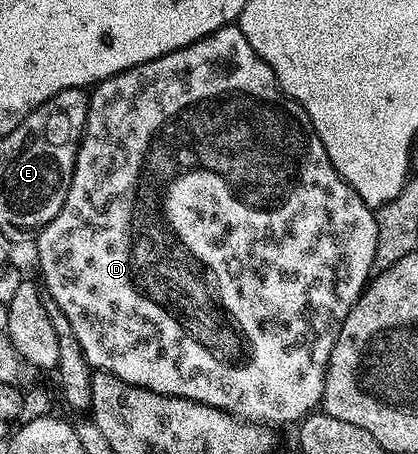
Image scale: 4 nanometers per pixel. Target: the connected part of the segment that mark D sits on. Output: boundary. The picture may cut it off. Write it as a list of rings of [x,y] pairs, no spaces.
[[[225,24],[220,30],[208,34],[180,50],[172,50],[160,58],[132,66],[120,74],[110,76],[107,80],[93,85],[86,105],[86,127],[82,129],[82,138],[78,141],[78,157],[72,174],[72,186],[68,186],[68,198],[64,198],[64,206],[60,210],[60,214],[56,214],[56,218],[52,218],[52,222],[45,224],[37,233],[38,268],[42,271],[43,281],[41,280],[41,283],[44,285],[45,295],[54,300],[60,310],[64,310],[64,318],[68,318],[68,322],[72,326],[72,334],[76,334],[76,338],[80,342],[80,350],[84,350],[84,358],[88,358],[91,369],[99,372],[110,372],[116,378],[120,378],[132,386],[147,388],[156,394],[195,400],[251,422],[263,422],[271,426],[290,423],[293,425],[295,422],[305,420],[321,405],[326,367],[330,361],[332,346],[340,334],[340,326],[344,326],[344,318],[348,318],[352,306],[360,298],[363,288],[366,287],[375,271],[374,259],[376,258],[378,228],[374,215],[375,209],[369,208],[360,198],[360,194],[356,194],[356,190],[352,190],[352,186],[348,186],[348,182],[338,173],[336,166],[332,166],[332,162],[328,158],[328,150],[324,150],[324,142],[320,142],[320,134],[316,134],[308,114],[304,114],[301,106],[278,87],[276,74],[272,74],[268,62],[264,62],[264,58],[260,58],[260,54],[256,54],[256,50],[252,50],[252,46],[248,46],[248,38],[244,38],[240,29],[234,24]]]

